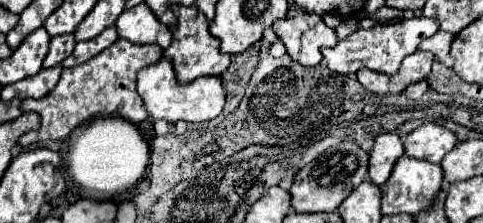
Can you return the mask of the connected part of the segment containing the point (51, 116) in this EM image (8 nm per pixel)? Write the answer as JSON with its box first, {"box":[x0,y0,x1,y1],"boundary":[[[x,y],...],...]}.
{"box":[19,39,163,147],"boundary":[[[117,39],[111,47],[107,47],[105,51],[101,51],[99,55],[95,55],[93,59],[87,61],[87,89],[81,85],[79,77],[71,73],[71,69],[63,69],[63,73],[61,73],[55,89],[49,95],[45,95],[41,99],[25,99],[21,103],[23,111],[35,111],[35,113],[39,113],[41,127],[33,129],[33,131],[29,131],[25,135],[21,135],[19,137],[19,145],[21,147],[29,147],[31,143],[39,143],[39,141],[65,139],[65,137],[69,137],[69,133],[75,127],[79,127],[81,123],[85,123],[87,119],[91,119],[95,115],[119,115],[119,117],[123,117],[127,121],[141,123],[143,119],[147,119],[147,111],[143,107],[143,101],[141,101],[139,93],[135,91],[135,87],[137,87],[137,71],[143,69],[143,67],[147,67],[147,65],[151,65],[151,63],[155,63],[155,61],[159,61],[161,55],[163,55],[163,49],[159,45],[135,45],[135,43],[127,41],[127,39]]]}

